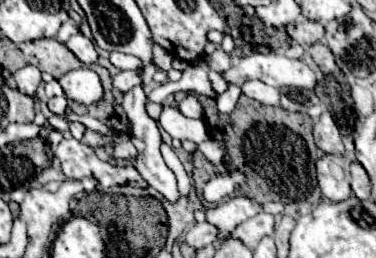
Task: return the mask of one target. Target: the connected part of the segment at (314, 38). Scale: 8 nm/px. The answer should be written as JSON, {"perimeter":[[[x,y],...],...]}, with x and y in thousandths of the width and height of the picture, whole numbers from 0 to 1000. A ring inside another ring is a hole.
{"perimeter":[[[806,74],[795,89],[763,97],[763,128],[769,128],[774,151],[785,151],[801,174],[832,174],[832,167],[843,167],[843,159],[859,151],[864,112],[848,89],[838,89],[838,81]]]}

